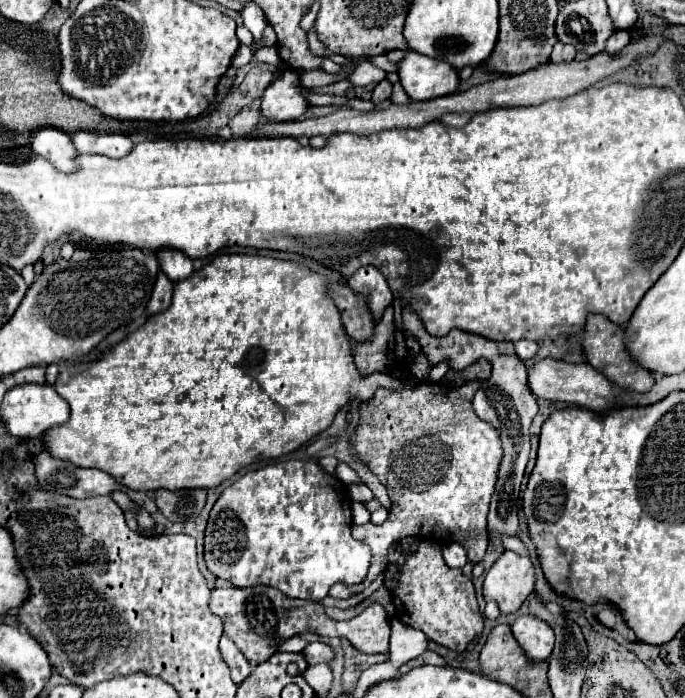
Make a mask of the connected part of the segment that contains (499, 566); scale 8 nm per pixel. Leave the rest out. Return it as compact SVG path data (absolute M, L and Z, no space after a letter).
M504 551L484 579L484 599L496 601L502 615L516 613L532 591L534 565L514 551Z

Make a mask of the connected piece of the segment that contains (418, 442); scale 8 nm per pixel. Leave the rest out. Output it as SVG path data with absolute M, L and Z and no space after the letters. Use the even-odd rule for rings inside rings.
M472 381L456 389L432 383L412 385L400 391L378 389L372 401L360 407L362 423L352 437L352 445L382 485L386 477L392 507L382 525L366 523L354 527L354 537L372 547L372 565L366 581L354 589L334 585L330 597L348 599L362 593L388 569L390 545L400 543L404 537L416 537L418 541L454 541L468 551L472 563L482 561L488 547L488 503L494 493L502 447L496 429L478 419L472 401L468 399L468 393L476 393L480 385L480 381ZM380 535L382 545L380 539L376 539Z

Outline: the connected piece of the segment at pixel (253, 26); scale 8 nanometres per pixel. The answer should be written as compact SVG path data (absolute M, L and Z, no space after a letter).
M247 2L246 7L240 11L242 19L244 19L244 25L252 31L252 33L260 33L264 27L266 27L266 21L264 21L264 13L260 7L255 3Z

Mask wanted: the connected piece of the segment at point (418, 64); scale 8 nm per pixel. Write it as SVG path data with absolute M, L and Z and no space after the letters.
M406 51L406 57L400 61L398 75L400 75L400 83L402 83L404 91L408 93L408 97L412 101L426 101L426 99L450 95L450 93L458 91L458 87L460 87L458 71L452 65L448 65L446 61L440 61L440 59L430 59L416 51Z

